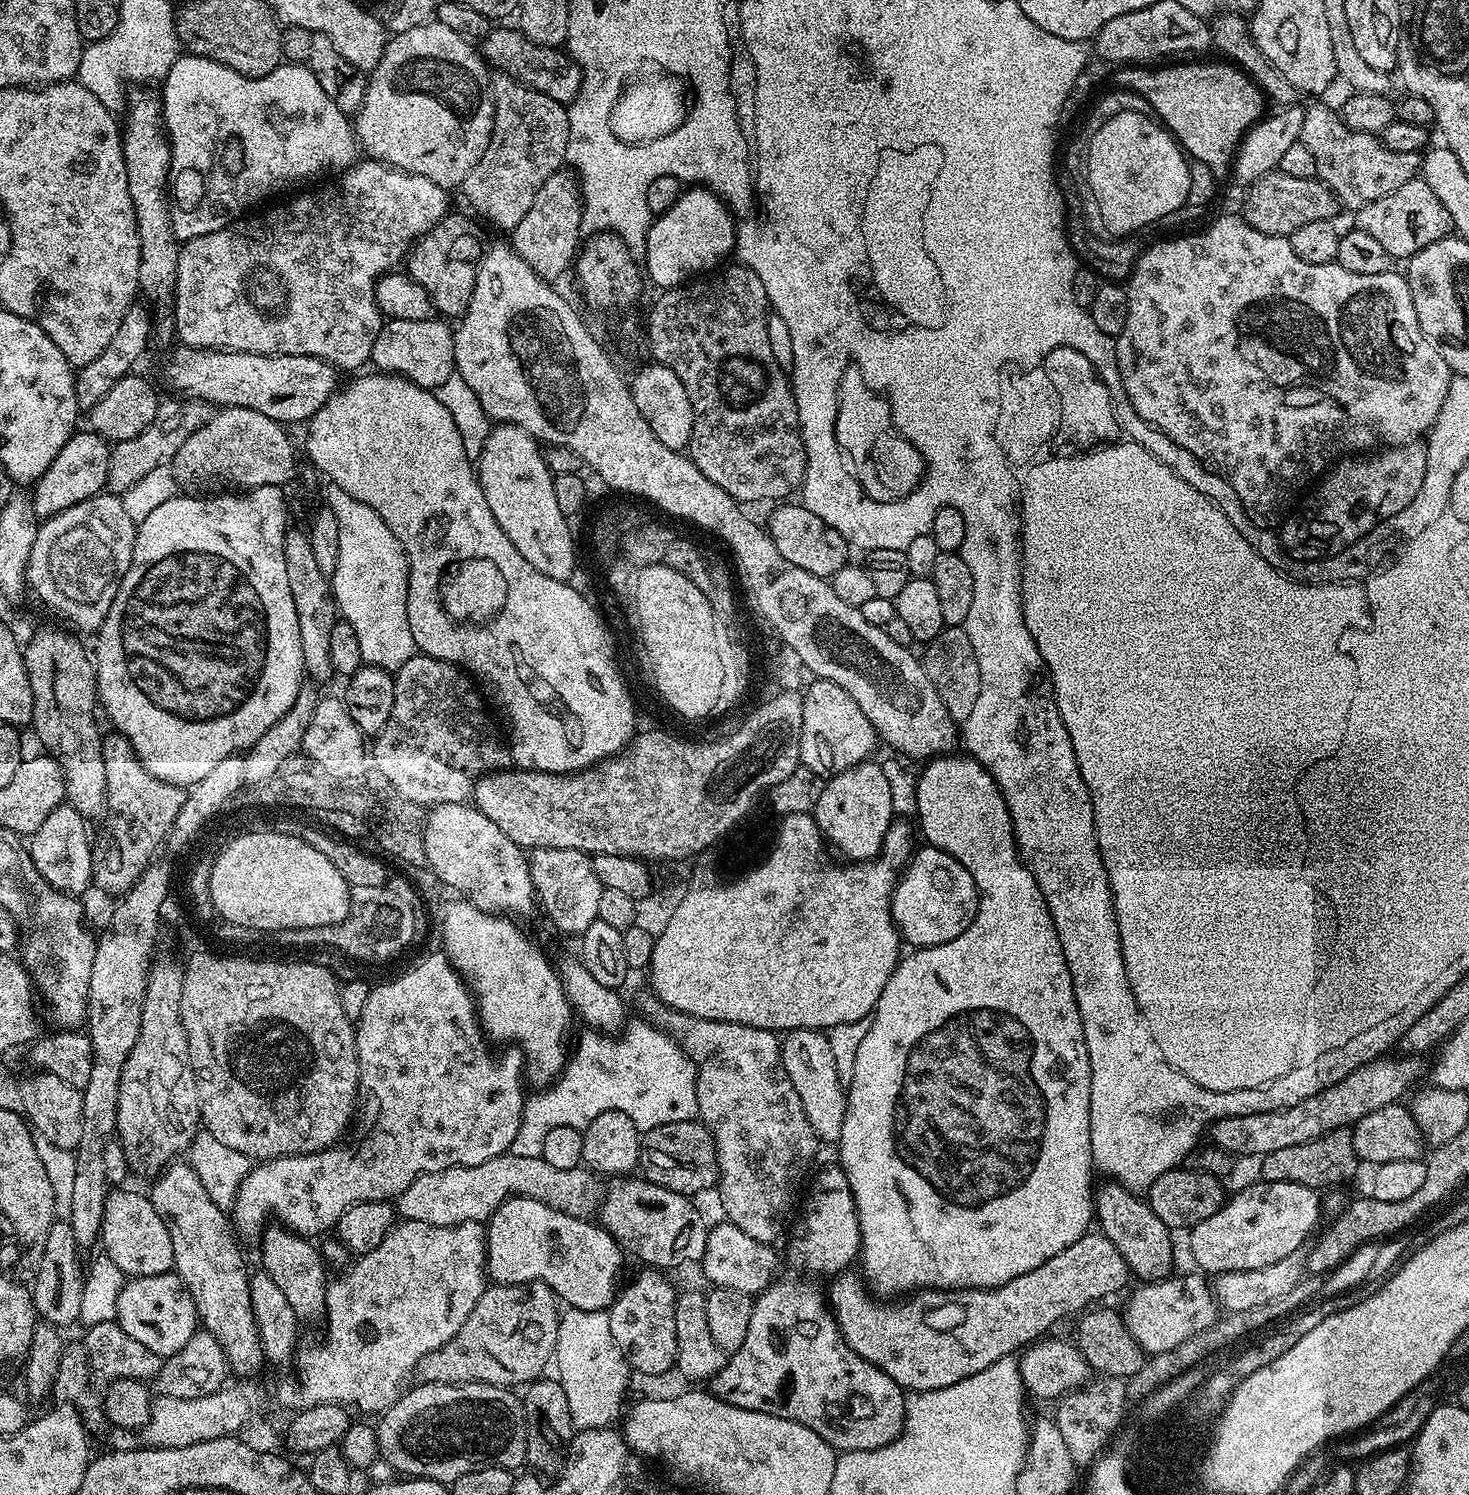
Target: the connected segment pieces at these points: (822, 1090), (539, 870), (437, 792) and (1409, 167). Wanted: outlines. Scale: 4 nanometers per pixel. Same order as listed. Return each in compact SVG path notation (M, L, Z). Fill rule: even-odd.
M789 1029L781 1041L780 1057L787 1077L794 1084L794 1090L802 1099L807 1120L821 1142L837 1143L847 1112L847 1093L840 1083L836 1060L829 1037L819 1029Z
M534 848L527 857L535 899L540 901L549 896L552 900L545 902L544 912L552 919L553 926L560 932L569 932L573 938L579 937L598 919L601 887L598 874L594 874L592 856L580 848Z
M417 654L411 656L408 661L404 663L394 672L394 706L390 710L390 718L386 722L386 726L375 737L376 740L376 758L374 754L374 764L376 760L376 768L382 775L388 779L387 787L398 795L403 796L414 805L435 806L437 804L468 804L473 799L474 789L477 780L482 776L487 776L490 772L499 772L507 769L512 764L512 754L506 743L505 737L496 733L496 728L492 725L492 720L488 717L488 712L484 709L486 700L483 695L476 693L477 685L457 665L447 664L445 660L439 660L433 656L426 656Z
M1316 104L1313 106L1313 108L1310 108L1310 106L1304 108L1304 121L1302 122L1302 130L1300 131L1299 139L1303 144L1306 145L1306 147L1308 147L1310 154L1314 154L1314 162L1316 163L1316 176L1323 180L1324 185L1326 185L1326 187L1332 191L1332 195L1336 197L1337 201L1339 201L1343 207L1345 204L1346 207L1352 208L1351 210L1358 210L1370 202L1378 202L1378 198L1386 198L1386 194L1391 194L1391 192L1394 190L1398 190L1398 186L1406 186L1406 182L1417 179L1418 176L1421 157L1417 155L1417 153L1395 152L1394 150L1390 150L1381 142L1379 135L1373 134L1371 132L1355 132L1354 130L1350 130L1347 128L1347 126L1344 125L1343 119L1341 119L1337 113L1335 116L1335 114L1332 113L1331 110L1328 109L1324 104Z

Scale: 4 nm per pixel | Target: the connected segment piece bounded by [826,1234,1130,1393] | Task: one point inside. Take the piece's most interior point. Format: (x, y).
(931, 1339)

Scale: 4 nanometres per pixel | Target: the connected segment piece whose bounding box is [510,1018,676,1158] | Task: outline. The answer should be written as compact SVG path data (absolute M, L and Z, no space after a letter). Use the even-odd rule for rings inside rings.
M640 1018L633 1024L632 1021L625 1023L618 1038L595 1030L588 1030L585 1033L584 1041L577 1048L575 1045L564 1071L560 1073L555 1083L547 1090L537 1091L540 1092L537 1096L529 1095L525 1099L524 1117L518 1126L518 1134L514 1134L511 1155L522 1158L540 1156L542 1144L546 1142L546 1134L550 1134L554 1126L574 1126L582 1130L594 1117L606 1110L647 1106L664 1108L664 1121L669 1120L670 1116L676 1116L676 1112L669 1110L676 1108L676 1104L671 1104L672 1100L676 1100L676 1052L672 1052L672 1037L664 1032L661 1036L656 1036L656 1028ZM612 1088L620 1088L620 1096L608 1096Z

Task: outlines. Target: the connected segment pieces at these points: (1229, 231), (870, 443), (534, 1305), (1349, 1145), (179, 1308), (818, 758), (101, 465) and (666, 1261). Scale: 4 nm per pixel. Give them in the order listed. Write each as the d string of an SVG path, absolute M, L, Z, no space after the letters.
M1239 215L1224 216L1197 236L1180 236L1177 240L1164 240L1161 244L1150 245L1148 249L1145 247L1126 280L1126 291L1126 326L1122 326L1122 334L1115 337L1114 343L1116 365L1128 400L1151 428L1166 434L1166 438L1182 446L1182 450L1189 452L1195 460L1211 468L1217 476L1224 477L1250 519L1261 526L1271 525L1271 520L1279 521L1280 511L1291 502L1292 495L1299 488L1307 489L1313 481L1323 477L1333 462L1365 450L1380 450L1385 446L1419 441L1431 432L1432 424L1448 397L1453 373L1446 366L1442 354L1438 354L1438 350L1434 350L1422 334L1410 286L1401 273L1399 276L1396 270L1389 270L1382 274L1350 274L1350 270L1342 270L1342 266L1335 262L1302 262L1302 258L1290 250L1288 237L1262 234Z
M851 371L845 376L844 403L839 410L840 438L844 441L840 451L850 461L850 467L864 493L883 504L906 498L925 478L925 461L898 427L897 421L893 420L892 407L887 399L873 388L864 388L860 375Z
M534 1280L531 1284L493 1283L491 1286L485 1287L484 1293L478 1298L478 1302L474 1306L474 1310L470 1310L470 1318L466 1318L466 1322L462 1322L458 1334L454 1334L454 1338L450 1338L450 1342L446 1342L446 1346L434 1350L426 1358L420 1360L419 1379L429 1384L494 1384L497 1386L516 1386L512 1384L520 1384L519 1386L524 1386L537 1378L543 1377L545 1375L544 1367L547 1364L549 1367L556 1350L558 1326L562 1315L561 1309L556 1309L556 1304L558 1305L556 1293L547 1284L543 1284L541 1280Z
M1348 1128L1330 1130L1318 1138L1310 1138L1310 1142L1298 1142L1298 1146L1274 1150L1274 1154L1266 1154L1259 1164L1261 1181L1294 1182L1317 1190L1325 1190L1331 1184L1340 1184L1350 1179L1358 1167L1354 1138Z
M175 1271L153 1276L133 1276L125 1279L118 1294L118 1310L115 1323L162 1358L178 1354L186 1342L198 1331L198 1317L194 1298L188 1287L180 1281Z
M819 678L811 682L813 684L802 692L800 758L803 767L814 770L814 774L819 776L831 778L856 764L865 763L878 745L878 737L870 718L862 714L862 706L858 706L842 686Z
M91 430L73 431L72 436L58 450L54 462L44 471L44 475L36 481L30 492L32 513L37 518L56 516L70 506L78 506L78 502L86 502L92 496L101 495L108 483L112 448L109 441Z
M625 1174L607 1181L604 1199L600 1202L598 1220L603 1228L616 1239L616 1243L625 1253L633 1252L638 1259L648 1263L645 1265L656 1270L680 1268L683 1264L694 1263L695 1260L696 1263L703 1261L710 1227L709 1221L704 1221L703 1214L688 1200L691 1199L683 1192L675 1192L664 1187L663 1184L655 1184L654 1181L641 1178L636 1174Z

